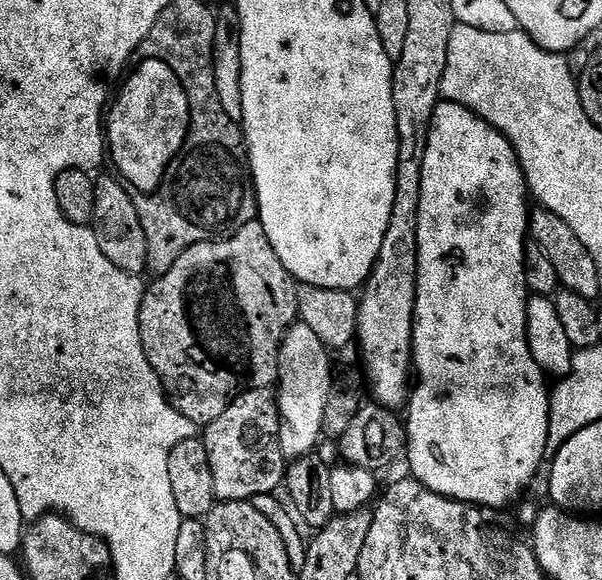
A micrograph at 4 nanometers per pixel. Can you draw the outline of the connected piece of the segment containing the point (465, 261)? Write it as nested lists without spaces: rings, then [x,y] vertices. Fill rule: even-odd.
[[[444,99],[437,102],[435,115],[431,119],[427,155],[423,159],[423,187],[419,195],[417,212],[417,298],[413,316],[413,364],[415,366],[415,392],[408,406],[407,416],[407,458],[412,480],[425,485],[444,497],[463,501],[478,507],[501,509],[509,505],[533,480],[546,464],[551,404],[551,385],[547,375],[535,363],[531,347],[527,343],[525,330],[525,247],[530,236],[529,186],[525,184],[525,172],[521,170],[521,158],[513,145],[495,127],[481,117],[476,117],[467,107]]]

